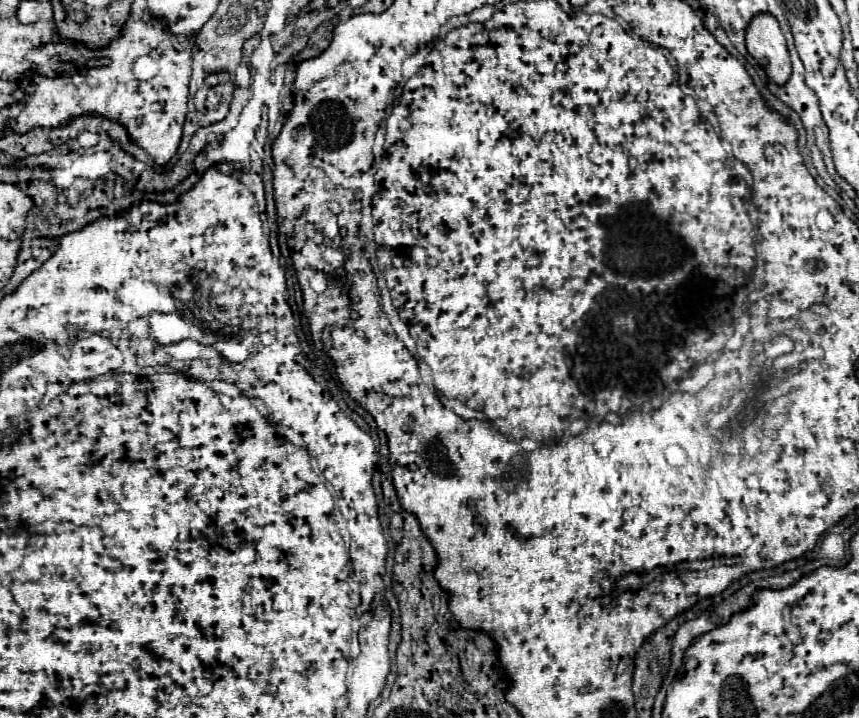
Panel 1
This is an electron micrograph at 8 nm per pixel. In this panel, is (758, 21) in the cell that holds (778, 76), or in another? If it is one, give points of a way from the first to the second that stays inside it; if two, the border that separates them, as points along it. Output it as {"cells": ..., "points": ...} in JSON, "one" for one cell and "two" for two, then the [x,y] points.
{"cells":"one","points":[[778,48]]}

